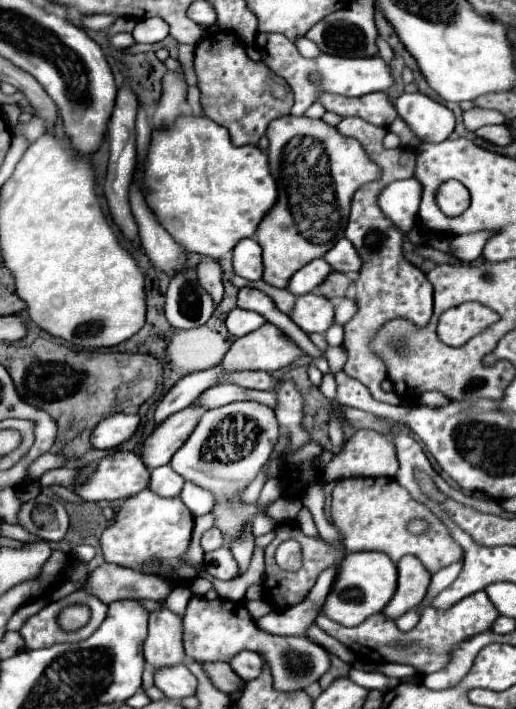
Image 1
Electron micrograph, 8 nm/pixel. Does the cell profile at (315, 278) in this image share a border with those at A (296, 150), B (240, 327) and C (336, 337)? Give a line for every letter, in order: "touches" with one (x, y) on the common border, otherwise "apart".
A: touches (300, 268)
B: apart
C: apart

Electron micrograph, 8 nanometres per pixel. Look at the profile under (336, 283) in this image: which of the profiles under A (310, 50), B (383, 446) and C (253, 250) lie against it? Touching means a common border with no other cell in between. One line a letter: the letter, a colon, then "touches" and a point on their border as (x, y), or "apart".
A: apart
B: apart
C: apart

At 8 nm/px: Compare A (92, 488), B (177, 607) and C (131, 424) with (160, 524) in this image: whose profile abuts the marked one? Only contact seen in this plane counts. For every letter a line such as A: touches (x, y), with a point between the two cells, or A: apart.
A: touches (136, 493)
B: touches (181, 583)
C: apart

